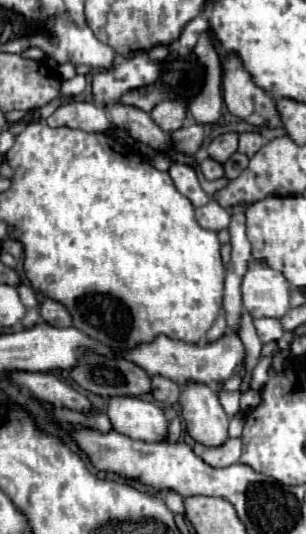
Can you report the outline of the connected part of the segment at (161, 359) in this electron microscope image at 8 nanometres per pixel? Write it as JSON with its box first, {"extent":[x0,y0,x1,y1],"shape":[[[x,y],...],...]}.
{"extent":[128,334,246,386],"shape":[[[238,334],[222,336],[220,340],[216,340],[212,344],[172,342],[170,338],[160,336],[160,338],[156,338],[156,342],[150,342],[148,346],[138,346],[136,350],[132,350],[128,354],[128,360],[136,362],[150,376],[152,374],[164,374],[164,376],[172,378],[174,382],[178,382],[180,386],[186,382],[198,382],[198,384],[212,386],[212,382],[224,384],[226,380],[230,380],[234,376],[236,366],[246,362],[246,348],[244,348],[242,340],[238,338]]]}

